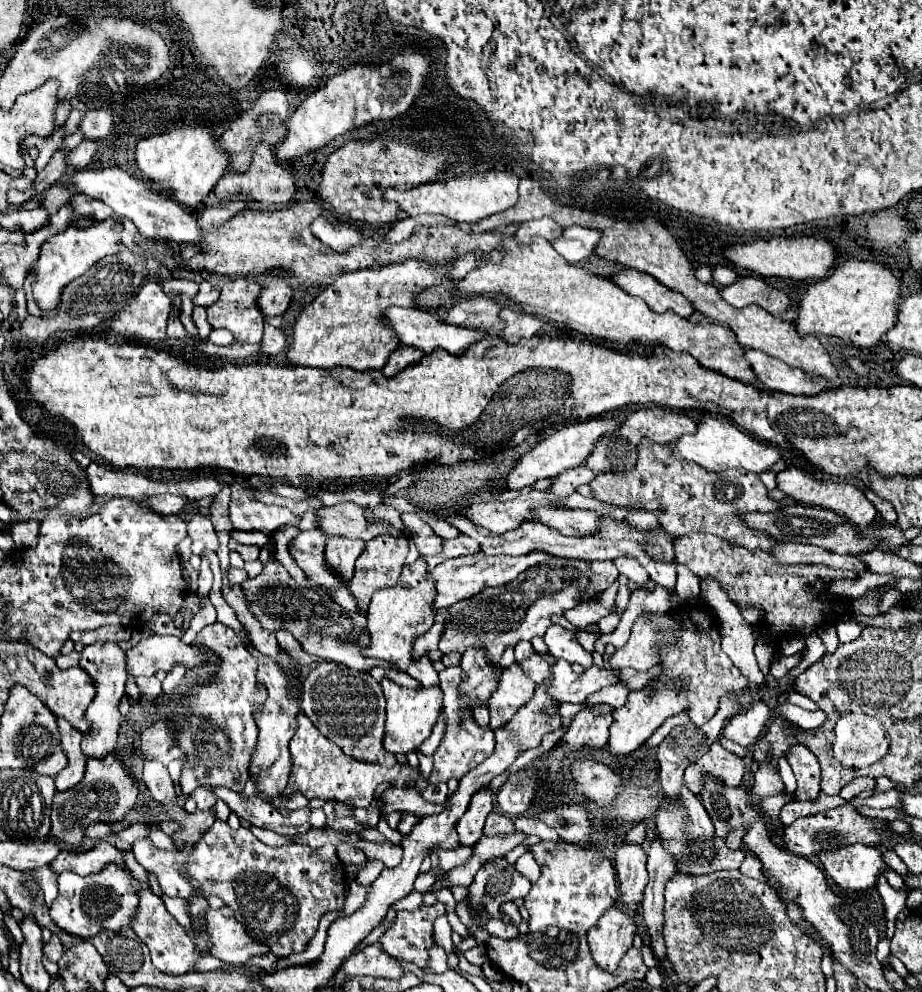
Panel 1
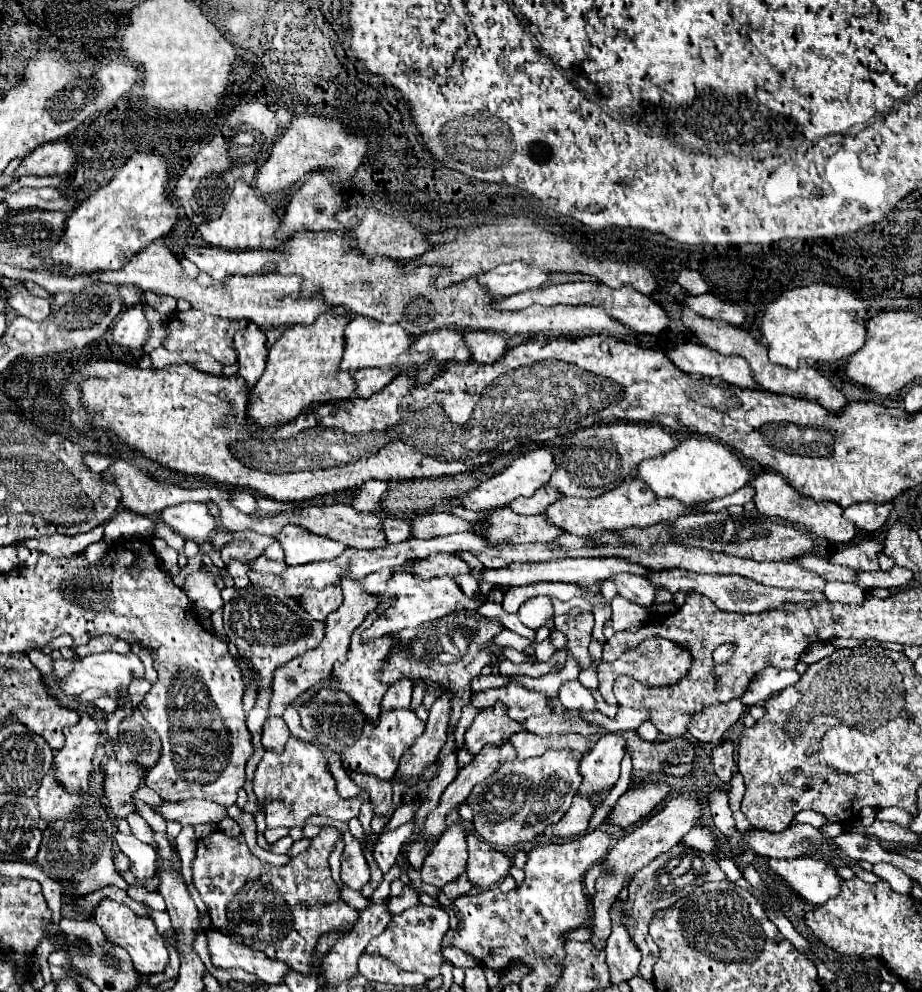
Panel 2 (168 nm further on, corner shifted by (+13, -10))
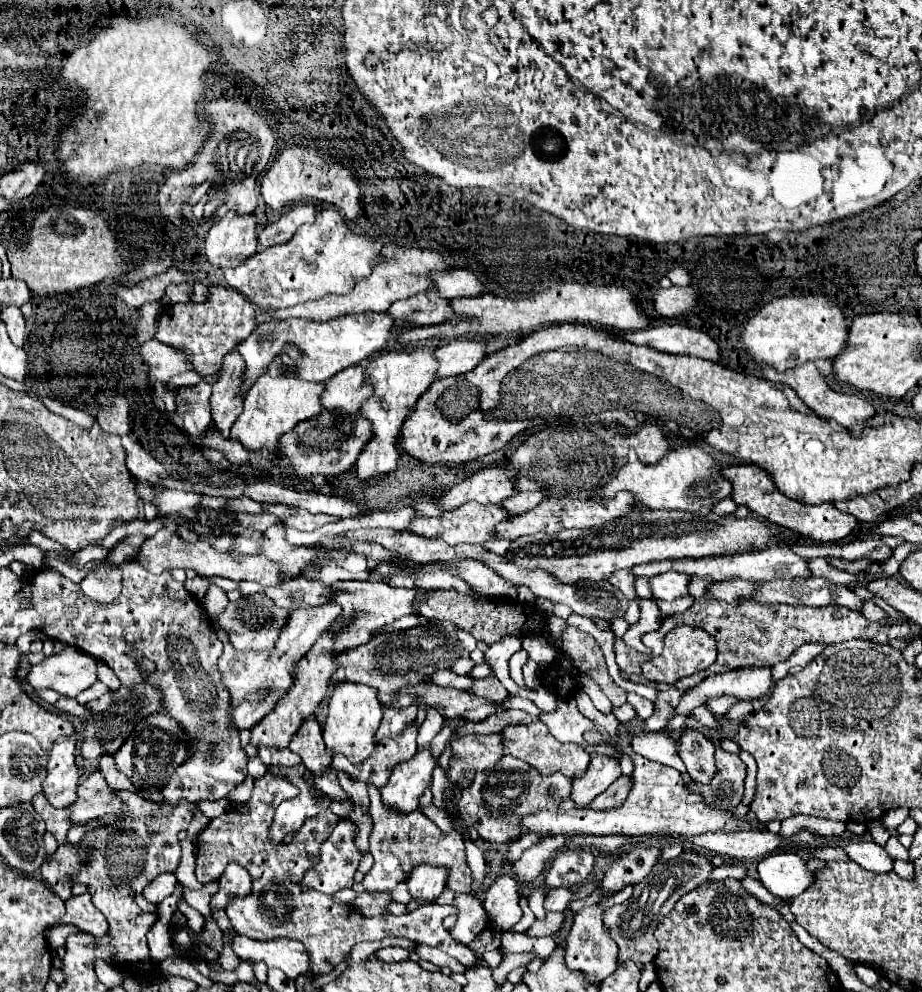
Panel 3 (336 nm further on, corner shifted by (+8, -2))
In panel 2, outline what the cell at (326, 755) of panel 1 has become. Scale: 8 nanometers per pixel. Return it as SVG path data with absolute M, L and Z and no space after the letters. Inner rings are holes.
M291 736L287 740L283 752L265 750L265 756L255 772L253 792L257 800L263 804L267 816L267 828L303 826L303 820L311 814L323 814L333 820L347 822L351 818L357 818L361 804L369 800L367 790L361 790L359 796L349 800L341 798L337 792L335 778L327 768L323 752L315 744L305 742L297 736Z

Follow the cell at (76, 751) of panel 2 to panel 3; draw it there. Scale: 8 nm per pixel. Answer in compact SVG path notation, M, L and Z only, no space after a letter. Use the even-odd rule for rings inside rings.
M66 738L60 748L54 746L48 754L48 776L42 782L42 792L54 808L68 808L76 800L80 770L74 762L74 748L74 738Z

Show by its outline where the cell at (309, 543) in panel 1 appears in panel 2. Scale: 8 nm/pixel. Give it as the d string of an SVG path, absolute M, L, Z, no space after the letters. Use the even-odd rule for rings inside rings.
M273 542L271 546L267 546L265 552L257 560L249 562L249 566L253 566L253 570L257 570L257 572L281 574L287 568L287 564L285 564L285 552L283 552L281 544Z

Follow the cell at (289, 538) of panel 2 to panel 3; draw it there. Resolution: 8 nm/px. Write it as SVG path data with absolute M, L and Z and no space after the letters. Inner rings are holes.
M270 526L264 532L264 542L260 544L260 554L278 564L280 568L280 578L290 580L298 574L302 564L306 564L312 556L310 548L296 548L290 546L284 538L286 528L284 526Z

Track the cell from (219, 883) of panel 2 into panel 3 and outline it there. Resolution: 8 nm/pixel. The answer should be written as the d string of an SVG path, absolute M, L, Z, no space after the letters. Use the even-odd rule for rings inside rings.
M266 772L262 778L258 778L254 782L252 798L246 802L248 812L238 814L238 812L230 810L224 814L224 817L211 820L210 822L218 822L216 832L212 832L212 824L210 824L208 842L206 842L206 838L198 840L196 878L200 884L208 884L208 882L220 878L226 870L226 864L232 860L236 860L240 866L244 866L254 880L252 894L246 898L232 898L226 908L232 928L238 934L248 936L252 940L270 940L270 938L278 938L278 936L300 940L306 948L310 948L310 954L312 954L310 966L312 966L314 974L332 972L342 962L342 958L352 950L354 944L374 942L374 940L382 940L386 936L402 936L412 942L440 948L442 952L446 952L448 956L452 956L460 964L464 964L466 968L472 968L476 964L476 960L478 960L476 954L466 944L454 940L450 936L450 932L442 926L442 920L448 914L454 914L454 910L450 910L450 906L426 904L426 906L416 908L410 914L400 914L400 916L384 914L384 916L376 916L376 918L366 918L366 916L358 914L352 906L336 904L332 900L332 896L302 888L300 880L304 878L306 870L310 866L314 866L314 862L318 860L318 850L320 850L322 842L326 842L326 838L330 836L330 830L334 830L338 816L330 810L324 810L324 812L316 814L314 818L306 818L302 828L296 832L296 836L288 844L284 844L284 842L274 844L270 840L270 826L274 820L276 806L282 800L290 800L290 798L298 796L298 792L300 790L288 778Z

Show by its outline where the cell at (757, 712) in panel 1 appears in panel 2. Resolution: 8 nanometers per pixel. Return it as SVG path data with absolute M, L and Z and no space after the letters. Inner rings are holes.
M721 742L719 746L713 748L713 768L717 772L717 776L725 782L725 786L729 788L729 780L731 780L731 774L733 774L733 750L735 750L735 744L733 742Z

